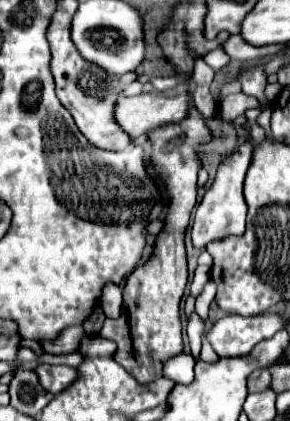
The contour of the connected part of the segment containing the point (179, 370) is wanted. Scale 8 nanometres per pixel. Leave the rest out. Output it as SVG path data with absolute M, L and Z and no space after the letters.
M184 353L168 359L164 363L164 377L172 379L174 383L192 383L194 381L194 357Z

